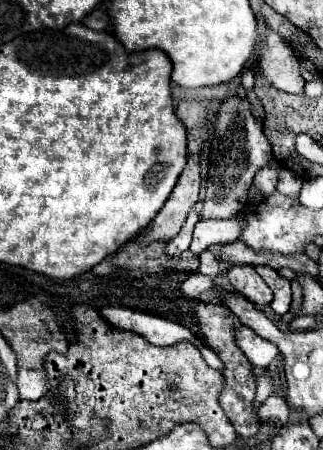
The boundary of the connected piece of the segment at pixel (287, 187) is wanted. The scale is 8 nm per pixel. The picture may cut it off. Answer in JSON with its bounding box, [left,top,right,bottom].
[277,166,303,206]

